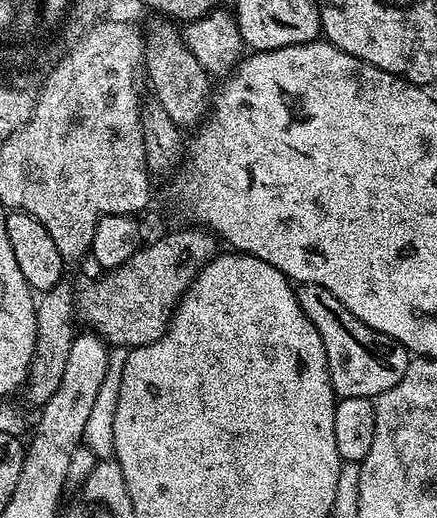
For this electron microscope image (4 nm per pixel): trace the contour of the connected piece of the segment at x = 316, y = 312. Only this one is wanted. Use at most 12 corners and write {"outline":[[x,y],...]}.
{"outline":[[329,289],[297,305],[325,345],[339,399],[393,389],[412,356]]}

